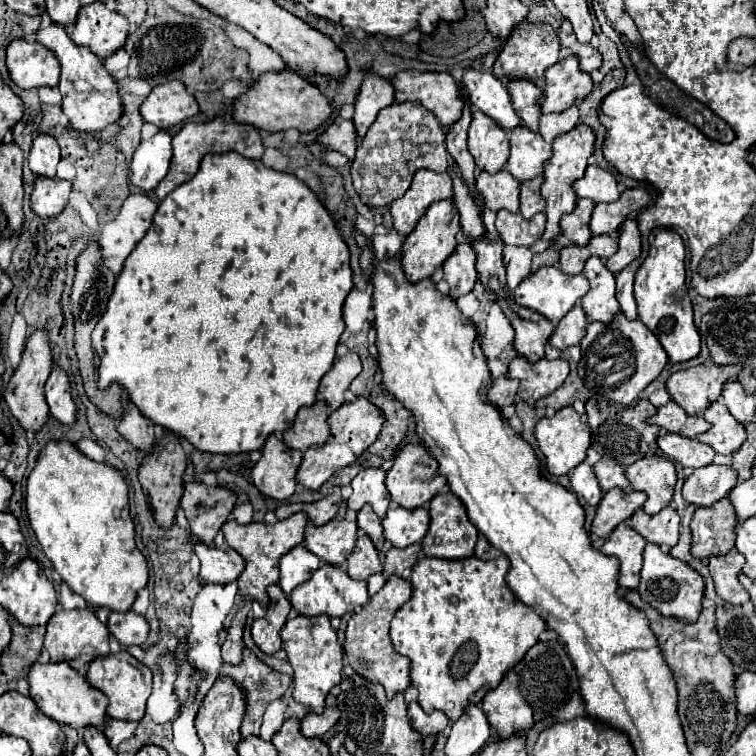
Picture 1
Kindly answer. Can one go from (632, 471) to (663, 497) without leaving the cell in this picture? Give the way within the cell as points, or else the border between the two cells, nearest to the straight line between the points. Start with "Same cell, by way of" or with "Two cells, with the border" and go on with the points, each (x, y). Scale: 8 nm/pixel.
Same cell, by way of (642, 465)

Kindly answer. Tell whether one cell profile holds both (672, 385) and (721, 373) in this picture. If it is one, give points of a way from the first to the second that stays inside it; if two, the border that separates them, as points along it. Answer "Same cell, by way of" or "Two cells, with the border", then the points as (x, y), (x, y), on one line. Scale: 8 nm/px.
Same cell, by way of (697, 384)

